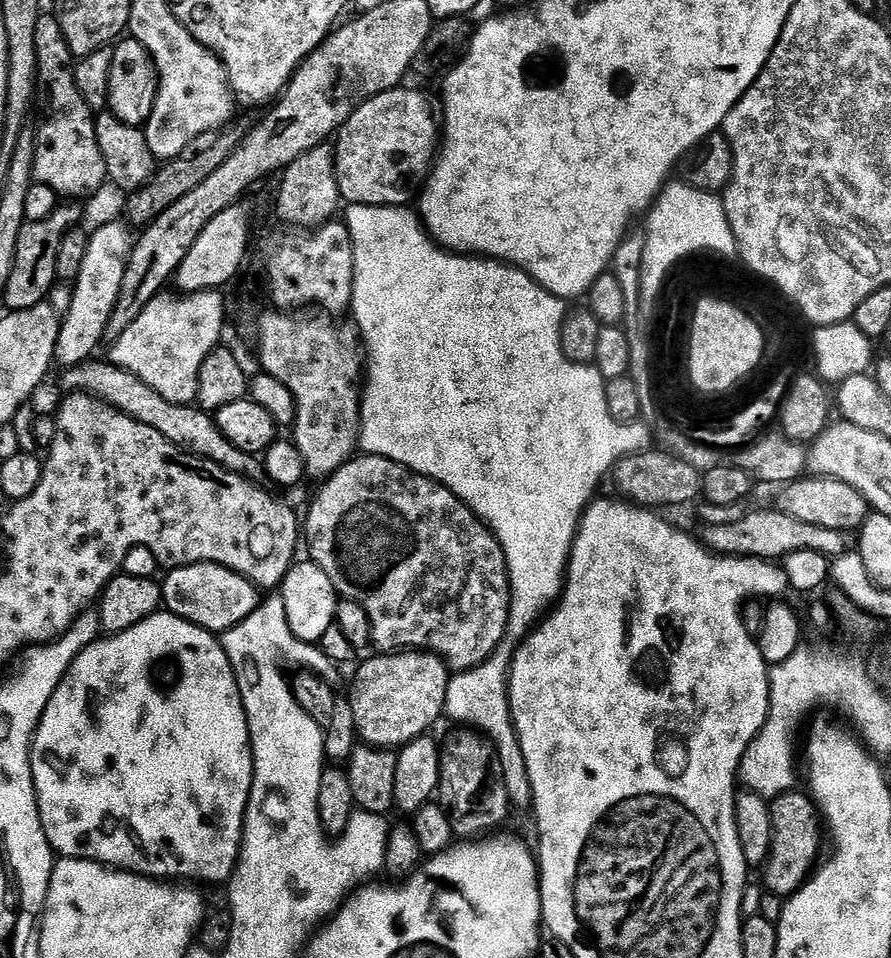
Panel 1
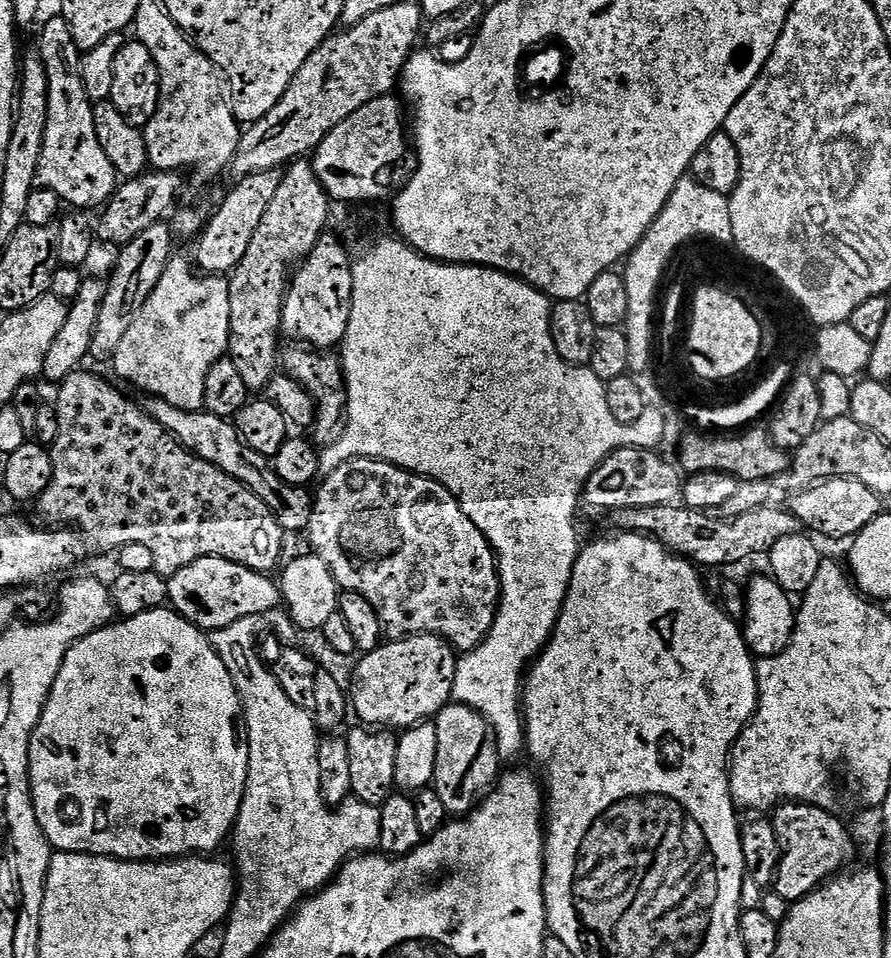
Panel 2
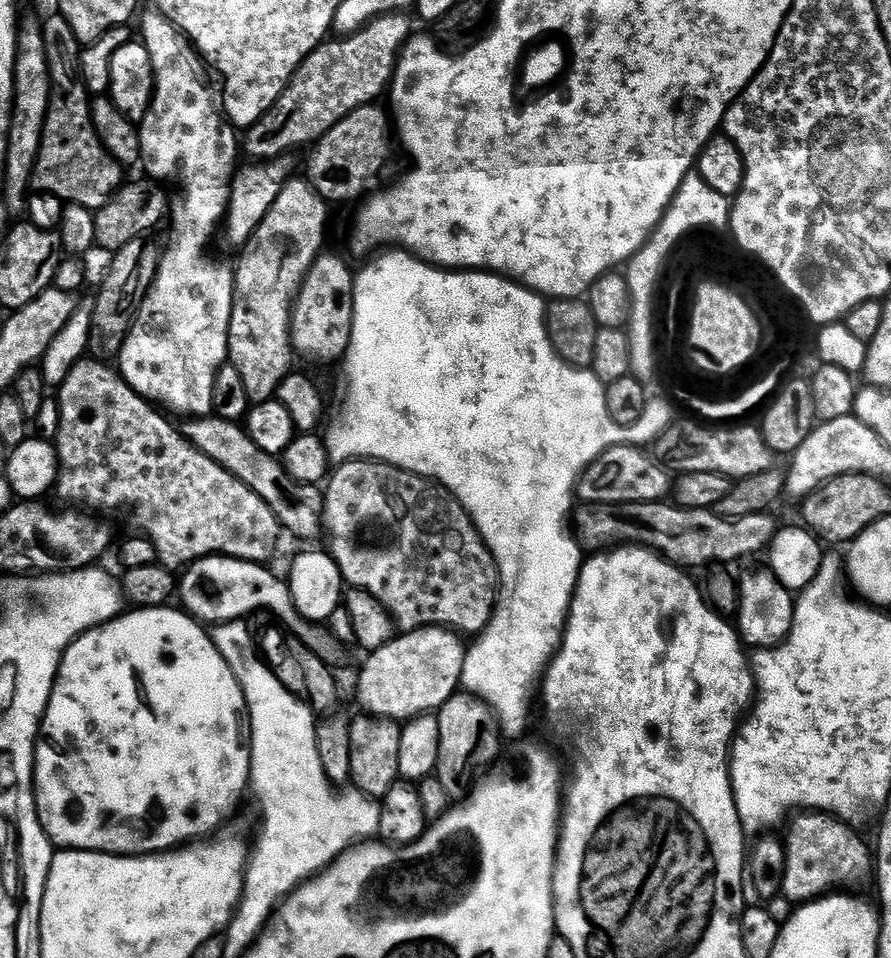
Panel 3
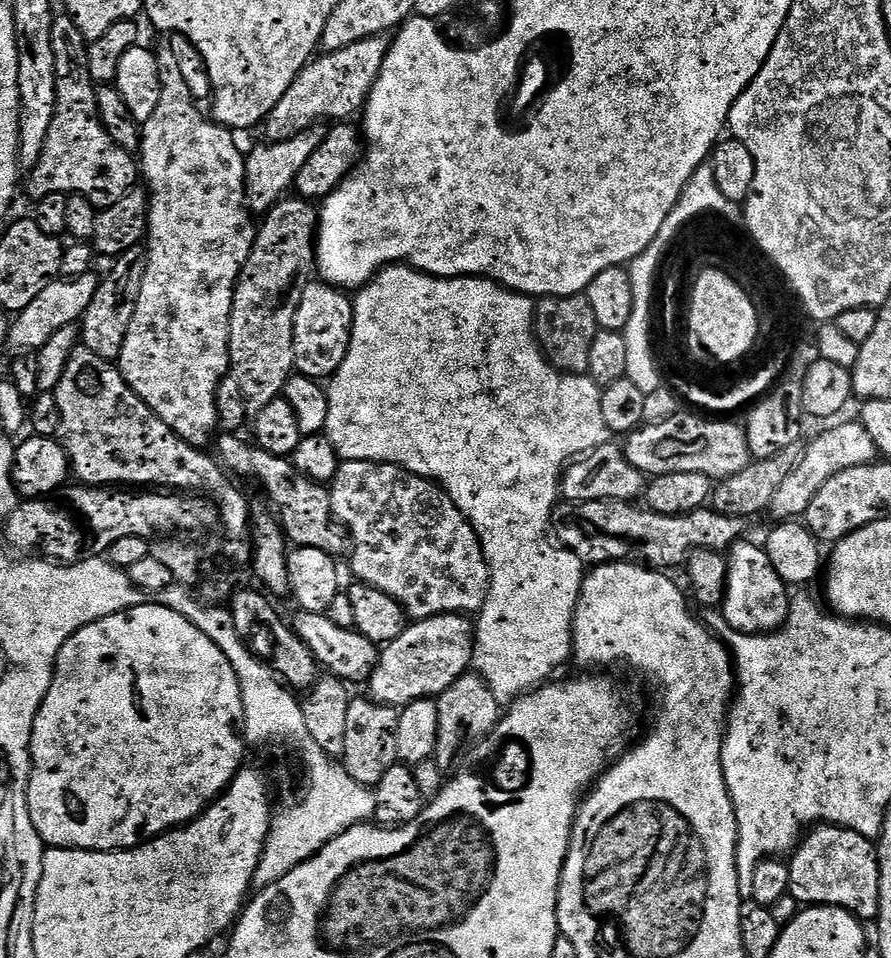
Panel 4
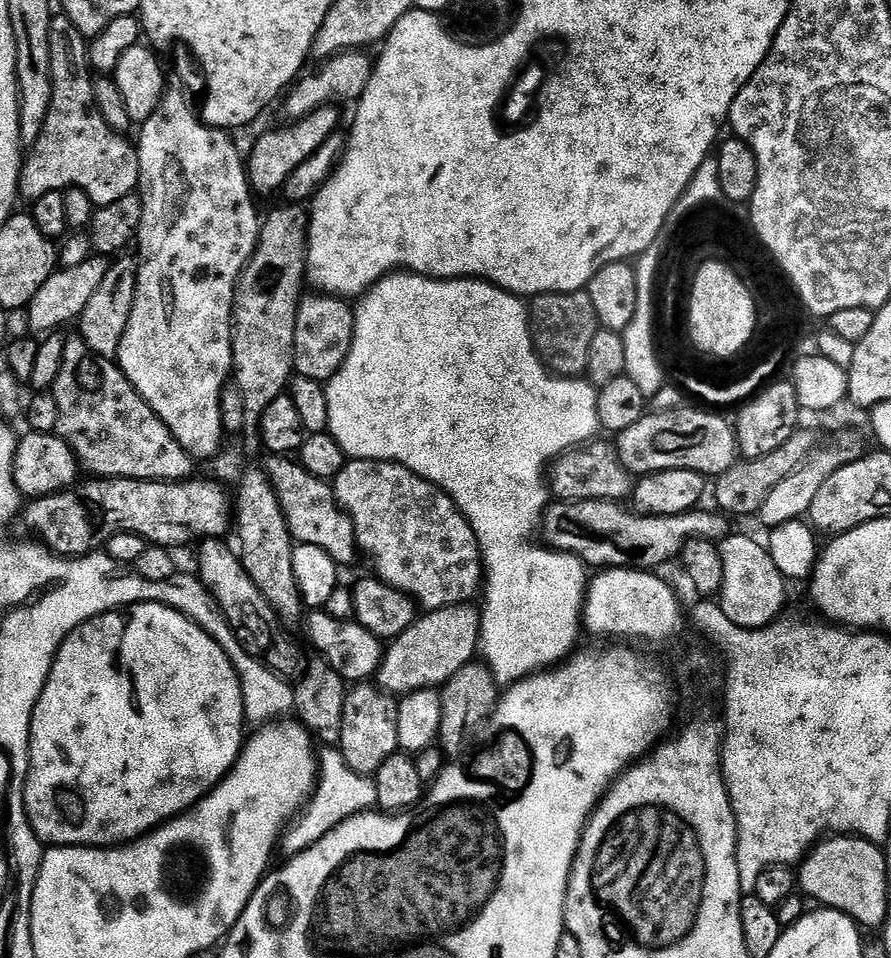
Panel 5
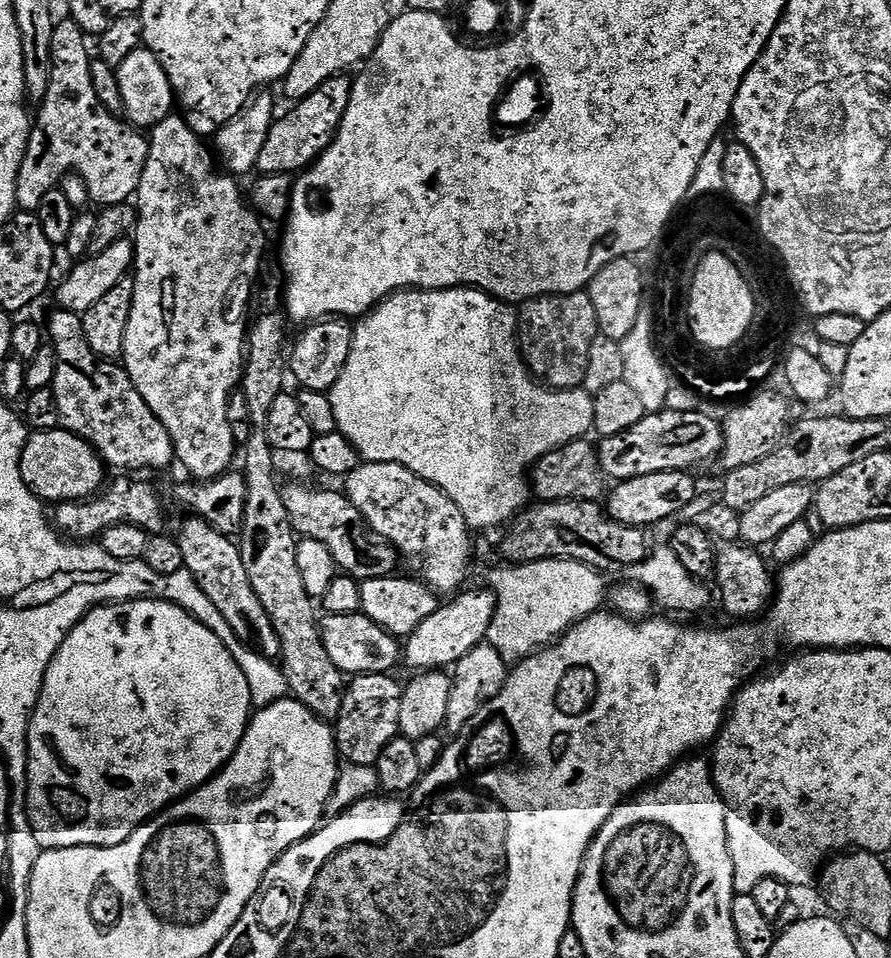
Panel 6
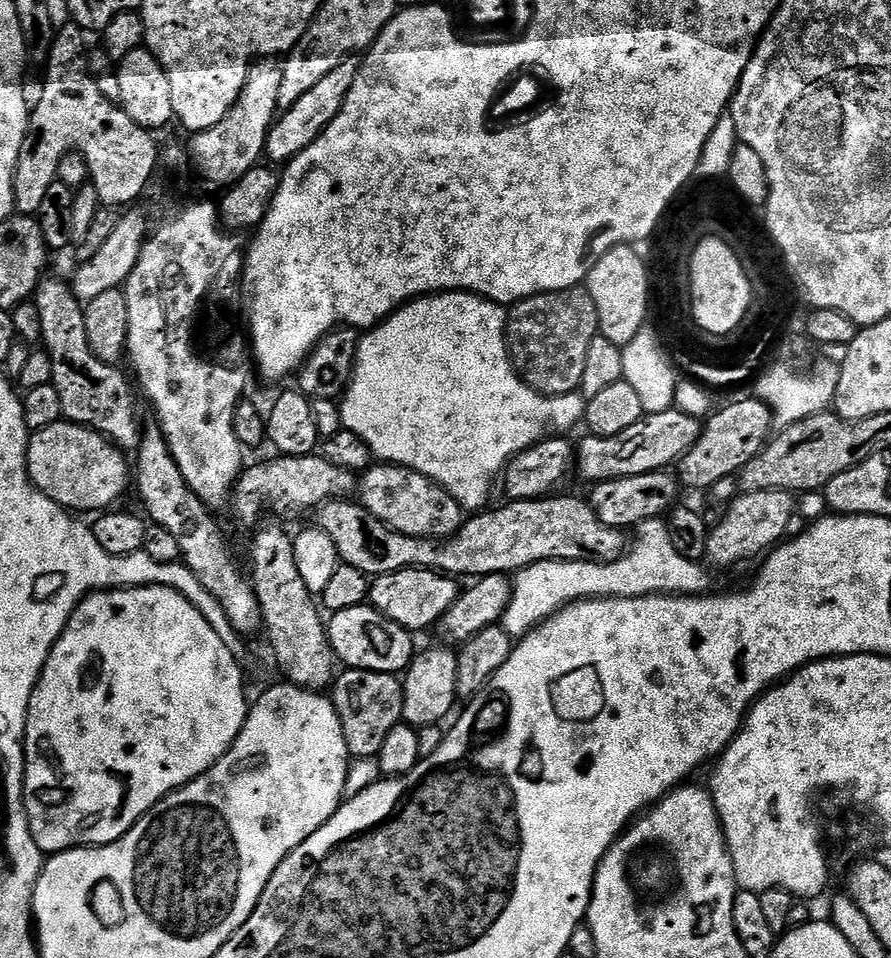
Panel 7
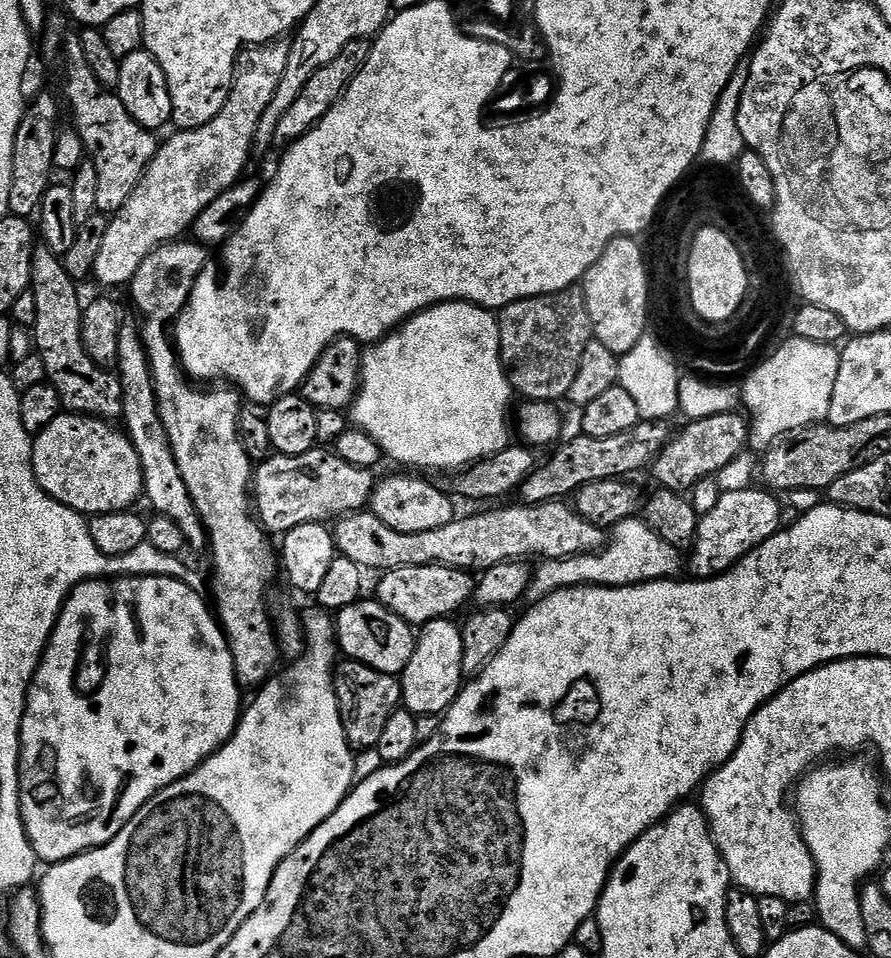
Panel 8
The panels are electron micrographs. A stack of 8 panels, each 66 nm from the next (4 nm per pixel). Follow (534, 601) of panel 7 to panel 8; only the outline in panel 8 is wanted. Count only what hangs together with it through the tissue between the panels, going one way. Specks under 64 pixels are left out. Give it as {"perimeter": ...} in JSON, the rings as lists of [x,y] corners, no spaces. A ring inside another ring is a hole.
{"perimeter":[[[633,518],[618,522],[611,529],[606,550],[591,552],[585,556],[569,556],[566,560],[546,560],[535,569],[531,591],[543,598],[560,588],[579,588],[582,584],[594,584],[602,588],[621,588],[631,584],[645,584],[651,580],[676,578],[682,572],[681,549],[670,546],[643,519]]]}

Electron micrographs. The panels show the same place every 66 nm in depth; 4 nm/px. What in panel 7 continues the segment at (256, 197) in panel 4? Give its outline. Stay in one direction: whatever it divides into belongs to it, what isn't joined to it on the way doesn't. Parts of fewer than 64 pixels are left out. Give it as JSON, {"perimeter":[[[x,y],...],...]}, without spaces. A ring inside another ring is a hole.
{"perimeter":[[[359,55],[347,56],[345,60],[338,62],[338,66],[334,66],[334,70],[330,70],[330,74],[324,75],[309,92],[302,94],[302,98],[298,98],[298,102],[294,102],[294,106],[283,109],[277,115],[268,132],[264,147],[264,156],[272,159],[273,161],[269,161],[273,165],[287,165],[288,161],[293,160],[298,154],[302,154],[302,150],[306,150],[306,146],[310,146],[310,142],[318,139],[322,130],[326,130],[326,126],[330,126],[330,122],[334,122],[334,118],[338,118],[338,110],[342,110],[342,106],[346,102],[346,94],[350,94],[350,86],[354,86],[354,78],[358,78],[361,63]]]}

